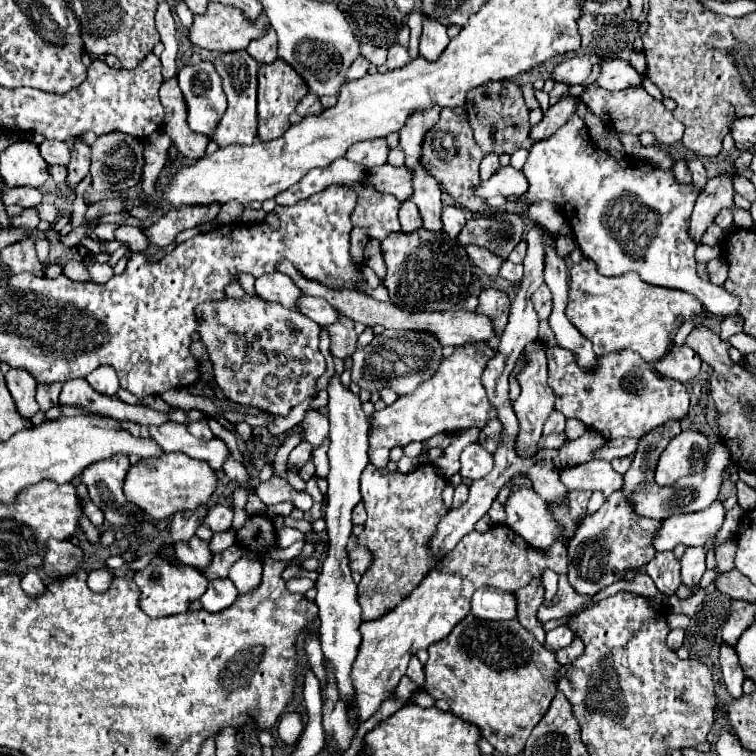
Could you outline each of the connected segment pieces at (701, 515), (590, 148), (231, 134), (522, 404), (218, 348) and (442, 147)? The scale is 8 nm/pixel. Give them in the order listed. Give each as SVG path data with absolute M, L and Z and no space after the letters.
M718 499L704 511L688 515L672 515L662 521L662 527L654 539L654 547L656 551L672 551L678 543L684 543L686 547L704 545L720 531L724 515L726 509Z
M574 115L564 127L560 127L552 137L534 141L530 147L528 161L524 165L524 175L530 183L530 189L526 191L526 201L534 203L538 199L546 199L554 205L558 205L568 221L572 223L572 233L576 237L576 243L584 257L592 259L600 273L608 277L620 277L628 271L634 271L640 275L642 281L650 285L660 287L672 287L682 289L700 299L704 309L712 313L714 317L726 317L726 315L738 315L740 299L732 293L728 293L724 287L718 287L706 279L700 279L696 273L696 247L698 243L688 233L688 221L692 215L692 207L698 197L698 189L694 185L680 185L676 179L672 179L670 171L664 171L660 167L652 167L644 161L636 161L634 157L624 159L622 163L612 159L602 149L596 149L594 141L588 135L588 129L584 121Z
M246 51L224 53L216 61L216 71L222 77L224 93L228 97L228 109L220 119L218 127L212 133L212 141L218 147L226 147L232 143L252 145L258 141L258 111L256 111L256 89L258 89L258 61L252 59Z
M528 345L524 349L524 353L528 355L528 365L526 369L518 375L518 383L522 387L520 397L514 401L514 413L520 421L520 433L518 433L518 441L516 441L516 451L520 457L524 457L524 447L536 447L540 437L542 437L542 427L546 423L546 419L550 417L550 413L554 411L554 391L548 385L548 367L546 367L546 355L544 355L544 347L536 347L536 345Z
M244 295L242 299L226 297L220 303L202 303L200 307L196 307L196 315L200 319L200 341L208 347L212 359L214 381L230 401L252 405L272 415L288 415L296 405L316 397L316 381L326 371L326 359L318 349L318 323L302 313L288 311L286 307L280 307L276 303L264 303L264 299L248 295Z
M442 109L440 121L436 123L436 127L432 127L432 131L424 139L422 159L424 159L424 165L428 167L428 171L432 171L432 175L438 179L442 189L456 203L460 203L464 209L468 209L476 215L490 215L492 213L492 207L482 197L476 197L476 193L474 193L474 189L482 181L480 179L480 163L482 163L484 155L486 153L482 151L482 147L474 139L468 117L456 115L452 109Z

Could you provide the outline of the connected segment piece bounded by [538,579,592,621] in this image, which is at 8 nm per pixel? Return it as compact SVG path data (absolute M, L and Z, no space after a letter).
M560 579L558 583L558 593L548 605L540 605L538 609L538 619L548 621L548 619L566 619L580 611L592 597L588 595L578 595L572 585L566 579Z

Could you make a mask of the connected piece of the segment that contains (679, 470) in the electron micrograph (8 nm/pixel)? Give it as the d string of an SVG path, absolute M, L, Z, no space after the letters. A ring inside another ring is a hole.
M682 431L676 435L656 467L656 485L672 487L680 477L700 473L710 455L710 441L700 431ZM694 461L694 467L692 467Z

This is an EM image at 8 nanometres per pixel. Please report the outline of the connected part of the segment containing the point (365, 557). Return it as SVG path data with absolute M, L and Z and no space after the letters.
M358 545L356 549L352 549L352 551L348 553L348 557L350 557L350 567L352 567L352 571L358 571L358 573L368 571L368 567L370 567L372 561L374 561L372 551L368 551L368 549L362 547L362 545Z

